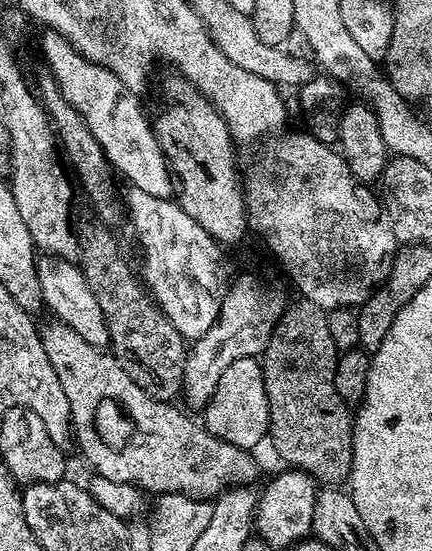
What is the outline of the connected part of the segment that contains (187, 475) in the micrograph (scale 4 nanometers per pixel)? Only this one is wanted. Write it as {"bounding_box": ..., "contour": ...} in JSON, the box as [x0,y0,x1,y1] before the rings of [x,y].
{"bounding_box":[39,322,256,502],"contour":[[[59,322],[51,323],[45,328],[43,325],[39,334],[44,343],[46,358],[50,358],[50,366],[54,366],[54,374],[58,374],[62,390],[66,390],[66,402],[70,402],[75,447],[80,447],[81,454],[88,459],[95,475],[110,478],[112,482],[135,484],[148,494],[154,492],[153,494],[191,496],[201,502],[211,501],[229,488],[255,485],[256,460],[249,449],[222,442],[214,434],[210,434],[203,423],[196,421],[195,424],[187,416],[187,411],[179,412],[175,403],[156,400],[146,394],[146,390],[142,390],[142,386],[138,386],[138,382],[134,382],[134,378],[126,374],[111,351],[90,346],[90,342],[74,334],[70,326]]]}

